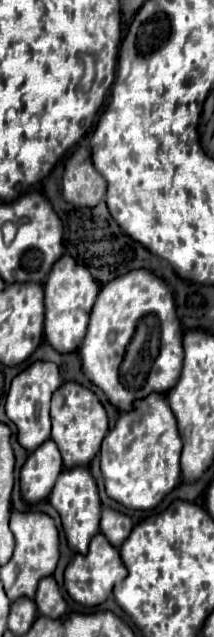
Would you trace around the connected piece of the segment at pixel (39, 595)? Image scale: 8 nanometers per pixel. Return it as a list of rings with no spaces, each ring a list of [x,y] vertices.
[[[52,576],[40,580],[34,602],[38,606],[38,612],[48,618],[60,618],[66,612],[66,602],[64,602],[60,588]]]

